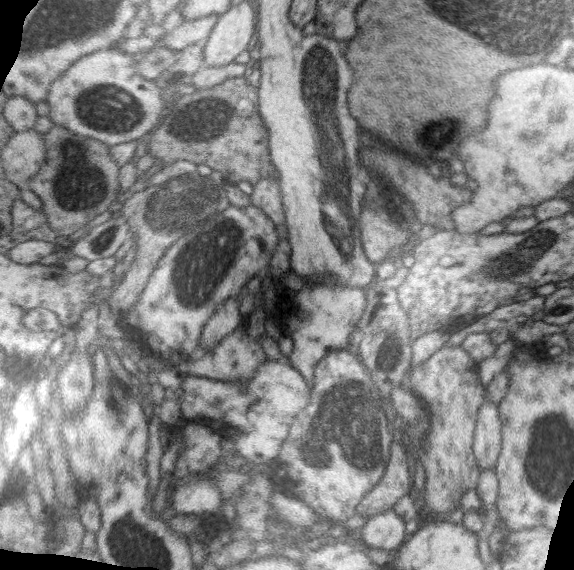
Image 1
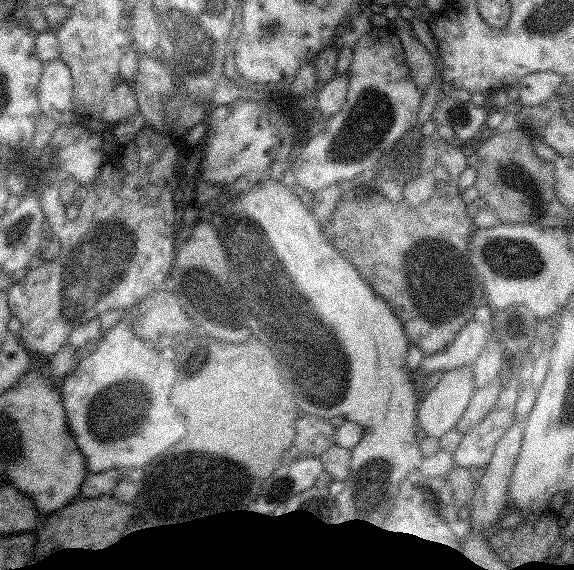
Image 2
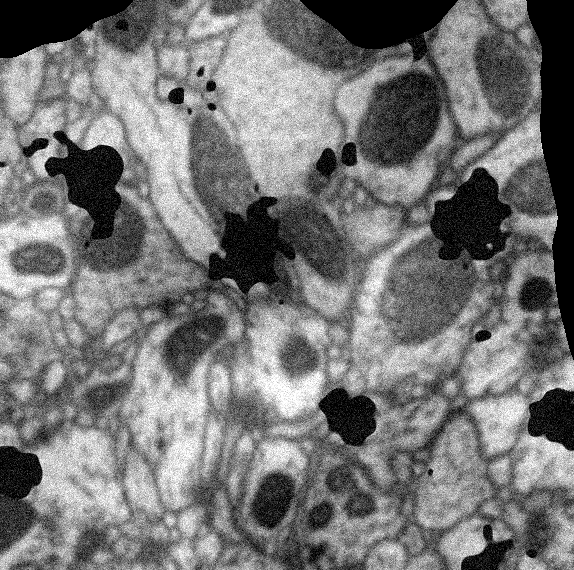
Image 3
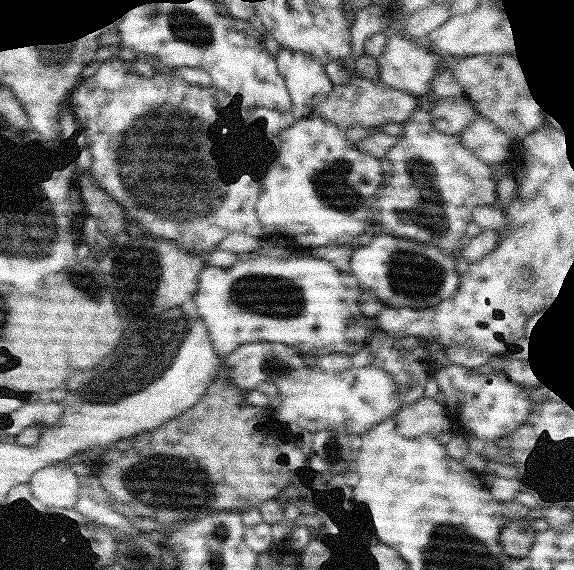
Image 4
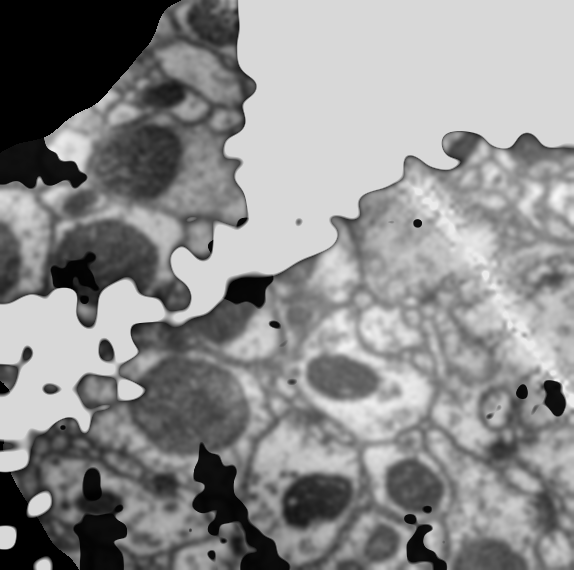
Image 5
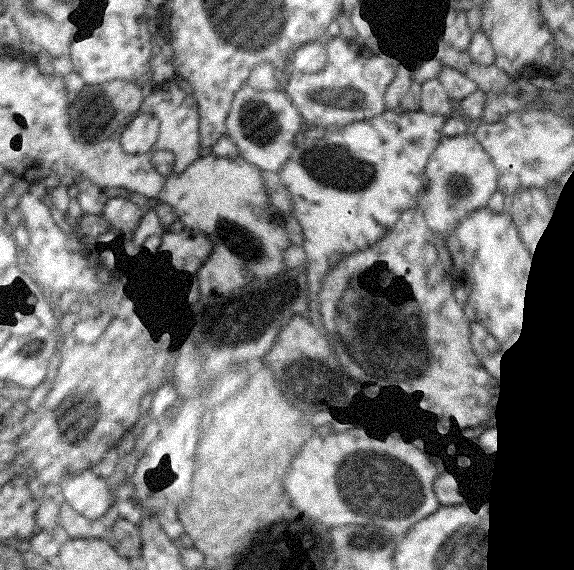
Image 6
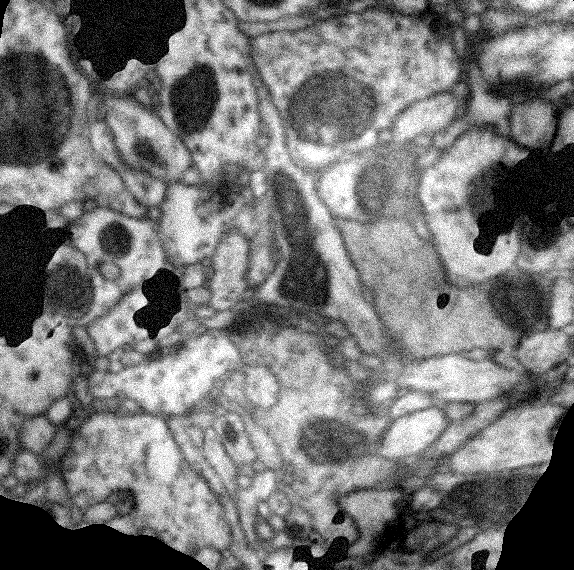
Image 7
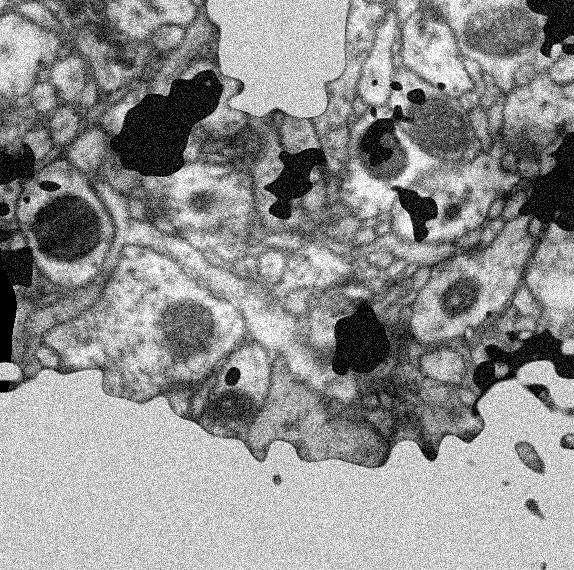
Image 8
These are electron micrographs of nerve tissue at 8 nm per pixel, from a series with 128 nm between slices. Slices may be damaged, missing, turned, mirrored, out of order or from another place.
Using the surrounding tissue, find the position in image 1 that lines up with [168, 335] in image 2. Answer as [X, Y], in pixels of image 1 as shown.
[446, 185]

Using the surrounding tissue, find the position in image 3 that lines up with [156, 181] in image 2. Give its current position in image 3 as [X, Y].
[384, 371]

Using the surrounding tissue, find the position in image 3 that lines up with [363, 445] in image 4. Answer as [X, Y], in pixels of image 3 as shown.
[123, 424]

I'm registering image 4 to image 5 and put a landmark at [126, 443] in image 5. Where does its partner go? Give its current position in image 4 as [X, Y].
[165, 93]

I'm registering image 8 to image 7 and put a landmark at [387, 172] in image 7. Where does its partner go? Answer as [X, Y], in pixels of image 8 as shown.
[209, 415]

